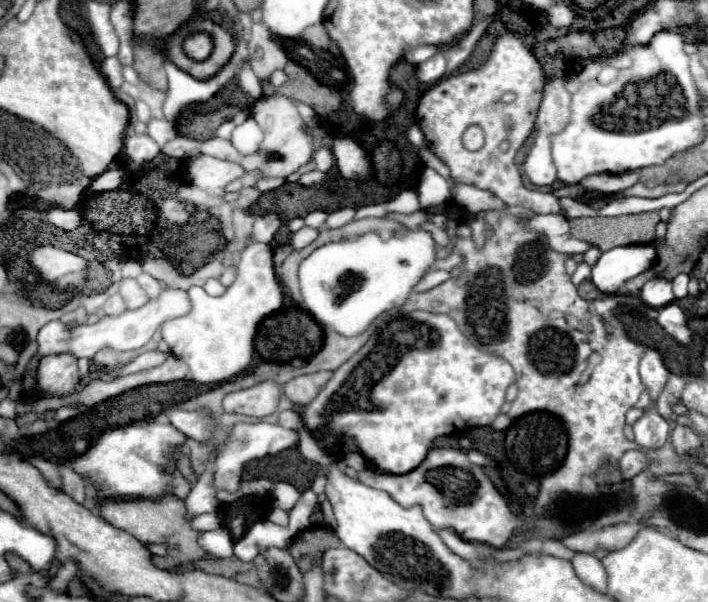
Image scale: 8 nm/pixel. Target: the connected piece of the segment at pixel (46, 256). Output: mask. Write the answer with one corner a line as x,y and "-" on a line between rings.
42,245
34,249
28,261
30,261
30,267
36,269
44,281
56,281
62,275
88,269
88,261
84,257
54,245

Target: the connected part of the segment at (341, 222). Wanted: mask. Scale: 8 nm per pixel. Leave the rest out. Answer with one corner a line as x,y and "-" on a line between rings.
350,207
338,209
338,211
334,211
334,213
328,215
328,227
330,227
330,229
344,227
348,221
352,221
352,217
354,217
354,209
350,209

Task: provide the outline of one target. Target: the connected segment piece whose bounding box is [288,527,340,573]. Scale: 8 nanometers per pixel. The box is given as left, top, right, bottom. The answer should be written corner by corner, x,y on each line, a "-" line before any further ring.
310,527
310,529
302,531
300,535
296,535
296,541
292,541
288,545
288,551
294,557
300,571
306,573
306,571
310,571
314,567
316,551
330,549
330,547
334,547
338,543
340,541
336,539
336,535
332,533
330,527

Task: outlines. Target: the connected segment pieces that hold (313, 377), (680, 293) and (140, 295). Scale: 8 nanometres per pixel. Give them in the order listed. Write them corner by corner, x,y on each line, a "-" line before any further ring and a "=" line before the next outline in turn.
318,371
318,373
310,373
310,375
300,375
300,377
284,383
282,391
294,405
308,405
320,393
320,389
328,383
330,377
332,377
332,371
=
678,275
678,277
672,281
676,299
679,300
688,296
688,281
690,281
690,277
688,277
688,275
=
122,279
120,295
124,297
128,309
138,309
138,307
142,307
148,301
144,289
134,279

